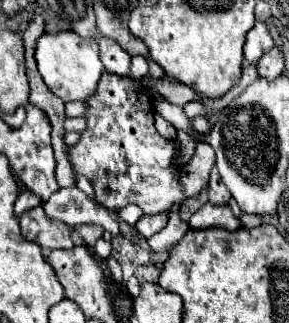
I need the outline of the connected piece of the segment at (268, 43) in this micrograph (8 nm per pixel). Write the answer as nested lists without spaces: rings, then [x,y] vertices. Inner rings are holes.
[[[255,22],[255,26],[247,32],[245,60],[249,64],[255,64],[271,46],[273,46],[273,38],[269,36],[267,24],[265,22]]]

